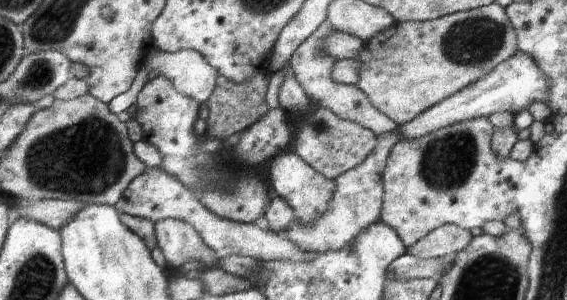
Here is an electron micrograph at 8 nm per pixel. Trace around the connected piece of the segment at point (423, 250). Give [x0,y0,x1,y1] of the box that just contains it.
[406,224,472,258]

